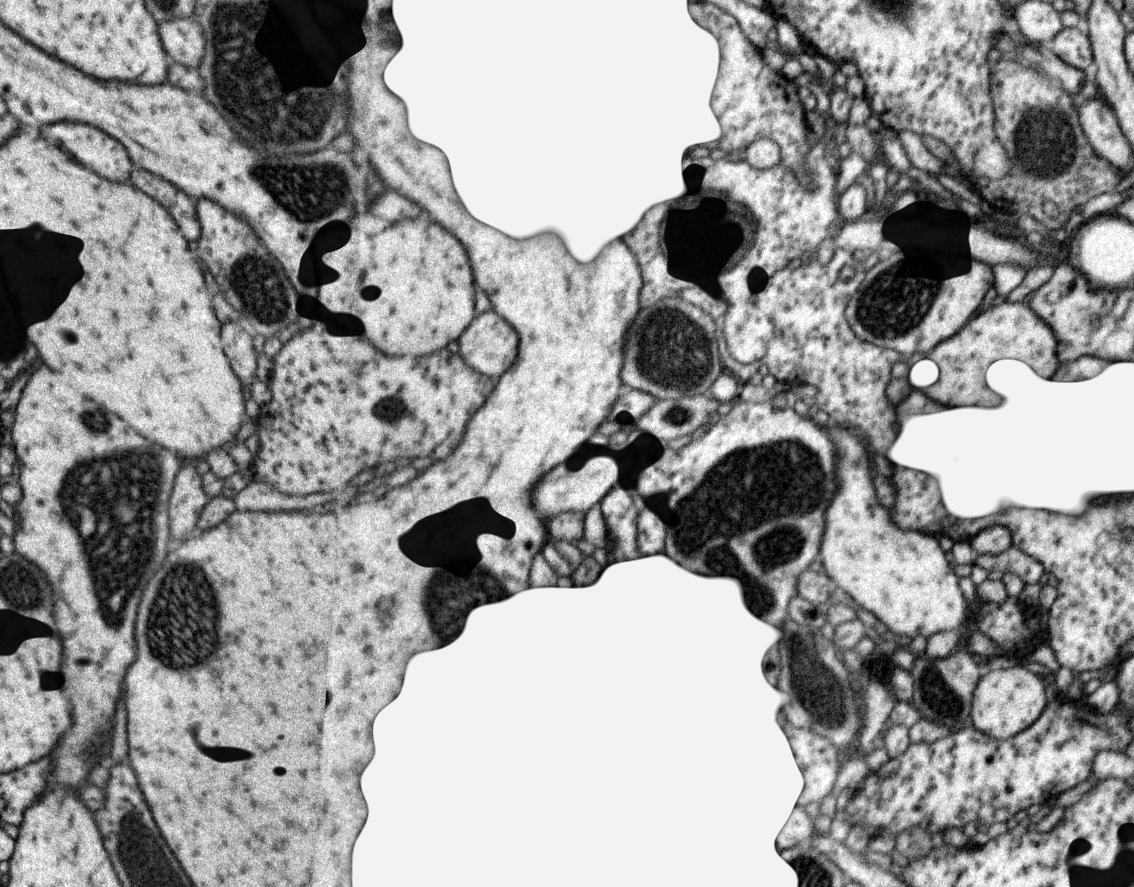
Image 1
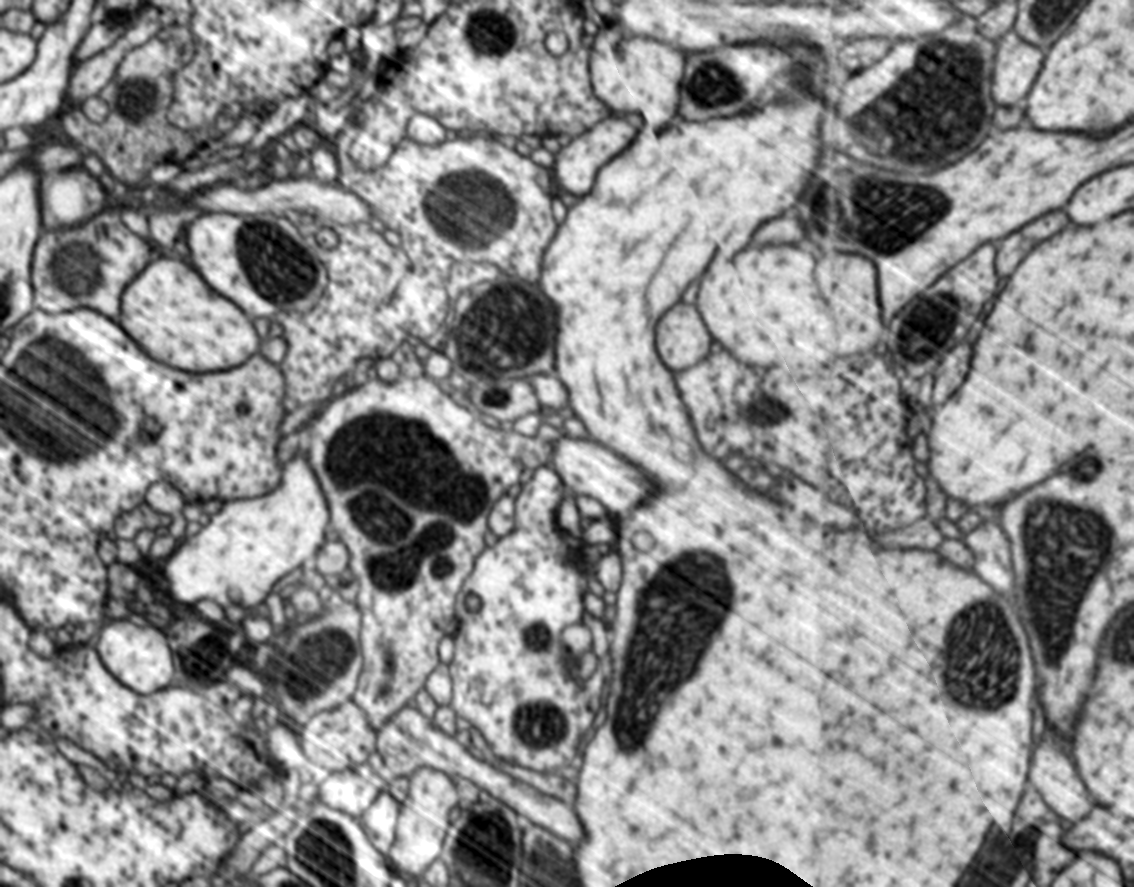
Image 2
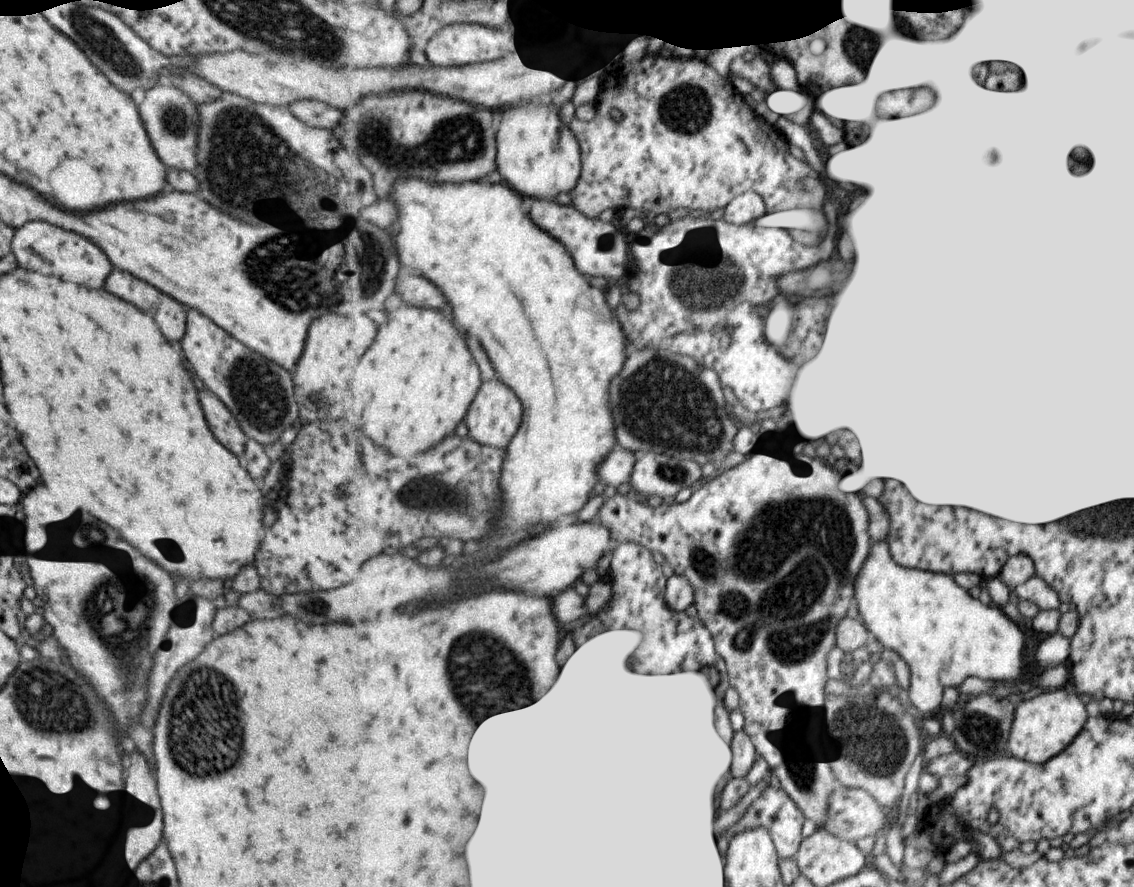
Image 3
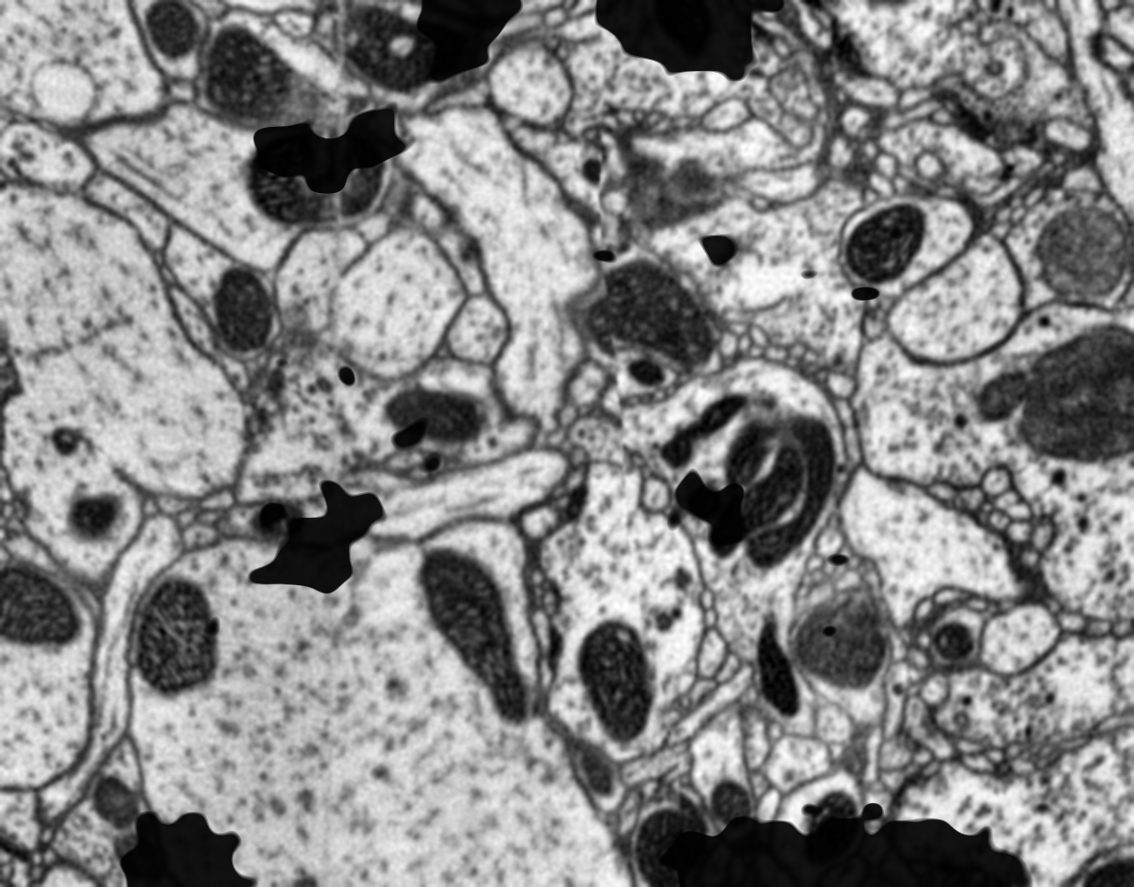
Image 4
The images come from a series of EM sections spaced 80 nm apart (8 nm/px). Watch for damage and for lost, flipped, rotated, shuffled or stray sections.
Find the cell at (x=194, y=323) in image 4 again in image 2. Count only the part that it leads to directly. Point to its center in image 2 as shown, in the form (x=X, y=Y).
(x=950, y=372)

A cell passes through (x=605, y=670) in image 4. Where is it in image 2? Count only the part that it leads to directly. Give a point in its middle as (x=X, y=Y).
(x=506, y=674)

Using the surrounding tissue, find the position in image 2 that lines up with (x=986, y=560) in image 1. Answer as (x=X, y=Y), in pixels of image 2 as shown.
(x=171, y=517)

